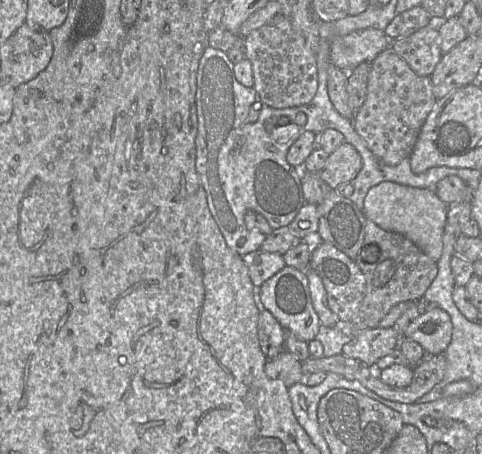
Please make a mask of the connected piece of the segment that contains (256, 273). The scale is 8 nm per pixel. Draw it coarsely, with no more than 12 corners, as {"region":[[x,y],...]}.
{"region":[[260,248],[242,259],[256,289],[286,265]]}

